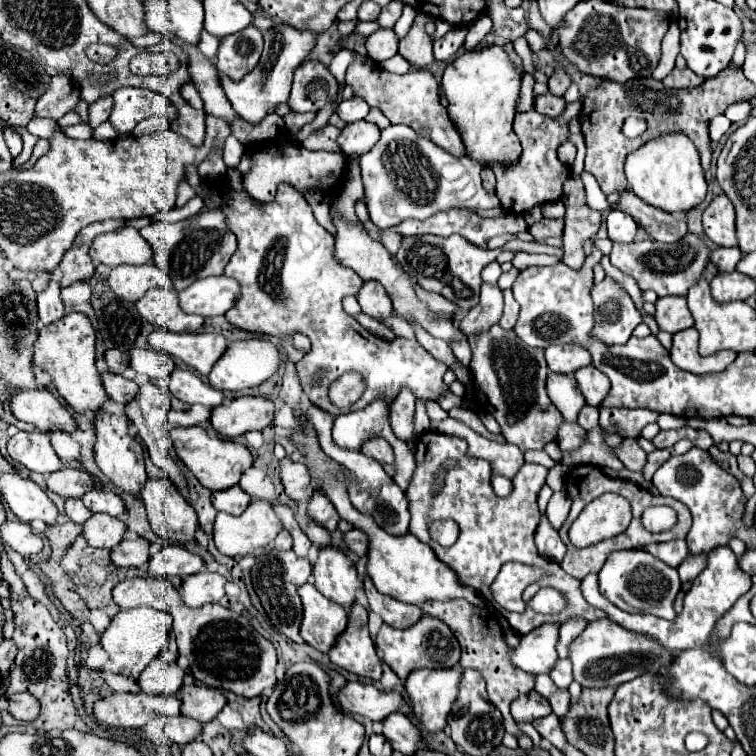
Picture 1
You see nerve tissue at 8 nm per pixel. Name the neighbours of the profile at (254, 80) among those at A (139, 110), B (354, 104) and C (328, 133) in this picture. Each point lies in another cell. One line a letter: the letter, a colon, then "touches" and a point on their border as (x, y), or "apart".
A: apart
B: apart
C: apart

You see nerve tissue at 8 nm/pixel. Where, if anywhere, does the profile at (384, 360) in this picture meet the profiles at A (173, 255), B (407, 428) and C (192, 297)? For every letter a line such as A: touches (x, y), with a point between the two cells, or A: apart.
A: touches (230, 229)
B: touches (401, 391)
C: touches (239, 289)

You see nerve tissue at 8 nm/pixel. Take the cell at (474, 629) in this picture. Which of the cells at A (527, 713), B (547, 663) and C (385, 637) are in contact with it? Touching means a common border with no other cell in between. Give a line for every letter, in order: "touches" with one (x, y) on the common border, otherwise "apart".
A: touches (513, 701)
B: touches (518, 668)
C: touches (452, 633)

